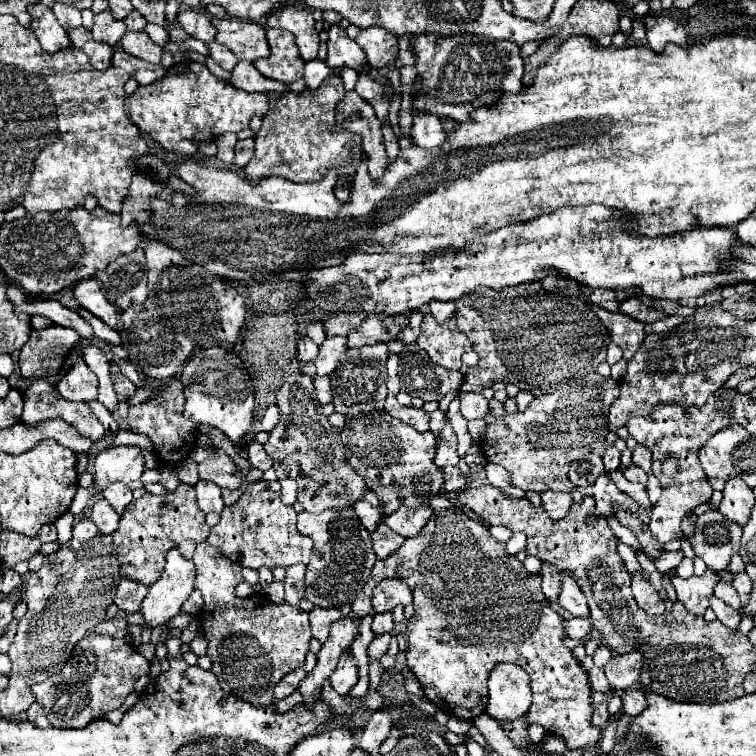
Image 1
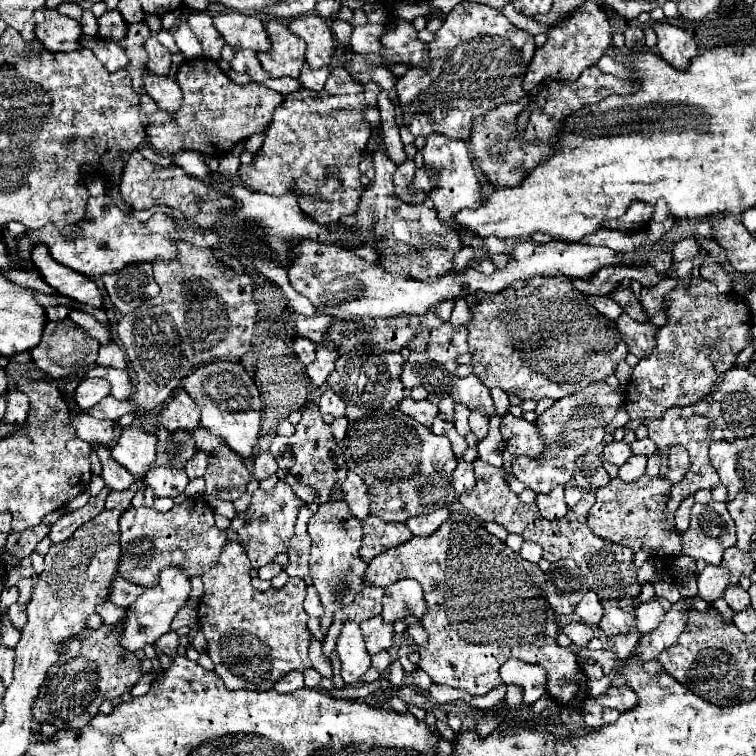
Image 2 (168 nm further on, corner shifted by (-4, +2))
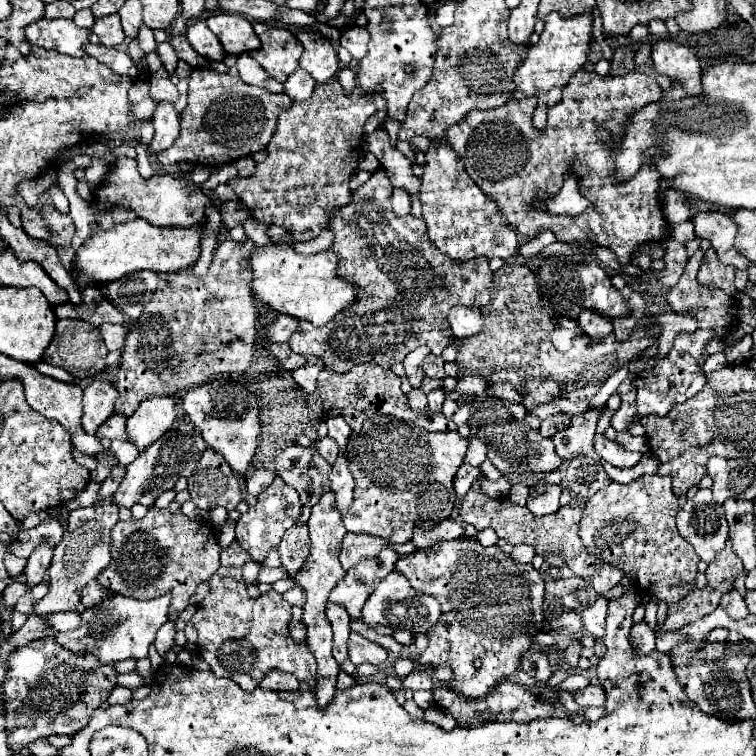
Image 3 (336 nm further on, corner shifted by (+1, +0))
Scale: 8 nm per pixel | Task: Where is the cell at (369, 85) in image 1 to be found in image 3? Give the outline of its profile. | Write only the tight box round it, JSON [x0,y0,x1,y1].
[367,127,421,195]

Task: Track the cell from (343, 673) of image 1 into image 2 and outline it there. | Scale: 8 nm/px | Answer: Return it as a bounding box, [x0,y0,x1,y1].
[336,621,370,685]

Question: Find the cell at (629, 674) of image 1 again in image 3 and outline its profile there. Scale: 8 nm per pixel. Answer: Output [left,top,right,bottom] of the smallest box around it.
[657,583,733,633]

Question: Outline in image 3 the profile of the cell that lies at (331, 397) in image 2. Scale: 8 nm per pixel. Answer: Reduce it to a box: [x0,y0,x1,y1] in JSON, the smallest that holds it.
[325,417,351,453]

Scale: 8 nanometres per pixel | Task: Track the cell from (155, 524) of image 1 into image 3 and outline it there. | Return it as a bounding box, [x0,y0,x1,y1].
[97,507,221,617]

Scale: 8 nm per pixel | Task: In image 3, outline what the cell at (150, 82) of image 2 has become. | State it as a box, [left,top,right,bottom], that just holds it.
[151,101,179,153]

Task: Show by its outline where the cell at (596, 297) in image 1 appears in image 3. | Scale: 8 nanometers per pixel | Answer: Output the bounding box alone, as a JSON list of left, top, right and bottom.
[579,309,613,337]

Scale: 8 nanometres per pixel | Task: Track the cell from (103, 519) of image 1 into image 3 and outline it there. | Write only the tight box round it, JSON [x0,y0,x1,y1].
[113,421,205,507]

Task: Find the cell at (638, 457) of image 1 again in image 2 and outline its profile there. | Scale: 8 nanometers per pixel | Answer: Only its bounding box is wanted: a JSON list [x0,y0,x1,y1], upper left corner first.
[630,439,656,455]

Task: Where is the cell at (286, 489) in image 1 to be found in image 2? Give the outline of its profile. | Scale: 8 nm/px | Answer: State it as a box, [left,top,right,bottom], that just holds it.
[286,505,313,577]

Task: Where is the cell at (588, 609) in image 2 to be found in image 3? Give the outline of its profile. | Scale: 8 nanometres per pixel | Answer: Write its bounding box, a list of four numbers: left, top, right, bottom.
[581,597,607,637]

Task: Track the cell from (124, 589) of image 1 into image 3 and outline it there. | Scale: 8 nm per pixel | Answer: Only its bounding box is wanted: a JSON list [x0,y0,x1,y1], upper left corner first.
[81,581,113,607]

